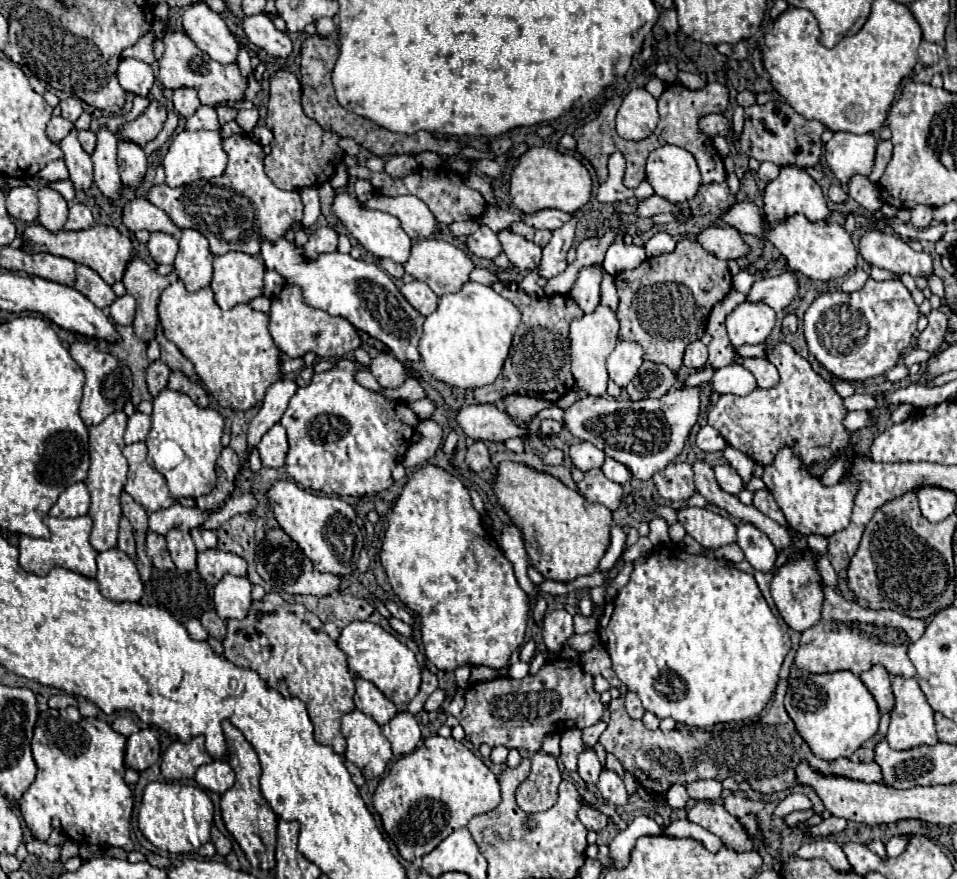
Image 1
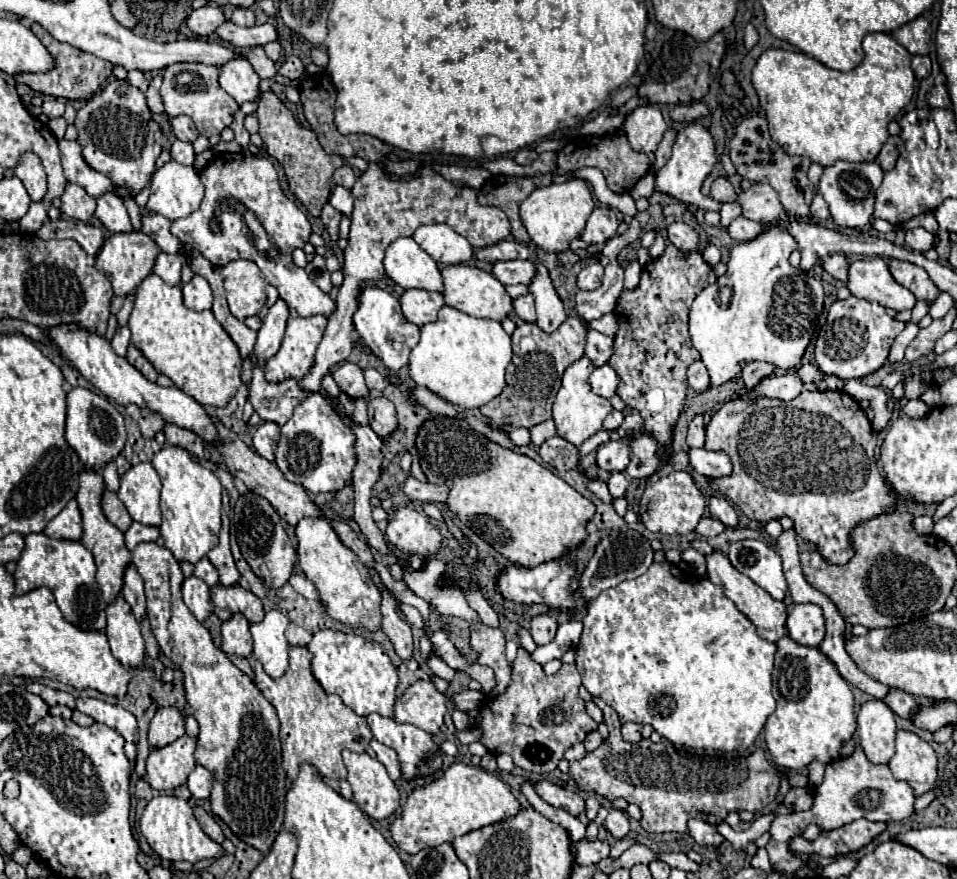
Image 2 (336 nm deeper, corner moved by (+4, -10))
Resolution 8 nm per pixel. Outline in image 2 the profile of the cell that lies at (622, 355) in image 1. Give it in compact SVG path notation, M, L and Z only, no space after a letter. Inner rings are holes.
M606 364L602 368L596 368L590 378L588 378L590 386L592 386L592 392L598 394L598 396L604 396L604 398L610 398L612 394L616 394L616 386L618 386L618 378L616 378L616 372Z

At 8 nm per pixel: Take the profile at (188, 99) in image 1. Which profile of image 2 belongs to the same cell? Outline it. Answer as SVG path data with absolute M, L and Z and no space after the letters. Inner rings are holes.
M188 116L174 118L172 120L172 130L174 130L176 138L182 140L182 142L190 142L192 144L198 138L198 130L196 130L192 118L188 118Z

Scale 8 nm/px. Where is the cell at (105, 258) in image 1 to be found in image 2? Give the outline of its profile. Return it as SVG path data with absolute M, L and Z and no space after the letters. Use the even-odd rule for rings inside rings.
M128 232L128 234L112 234L100 254L96 256L96 268L100 272L106 274L106 278L110 280L112 284L112 290L114 294L118 296L126 296L130 294L146 276L152 274L152 268L154 268L154 262L156 262L156 256L158 256L158 246L156 242L146 236L144 232Z

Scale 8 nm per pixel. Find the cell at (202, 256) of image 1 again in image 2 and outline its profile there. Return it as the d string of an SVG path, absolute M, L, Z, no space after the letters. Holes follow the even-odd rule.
M198 274L188 284L182 286L182 294L184 294L184 304L190 310L204 312L204 310L212 308L212 300L214 298L212 298L210 284L202 276L198 276Z

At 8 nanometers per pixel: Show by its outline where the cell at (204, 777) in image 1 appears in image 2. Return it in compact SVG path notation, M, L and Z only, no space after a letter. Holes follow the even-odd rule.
M196 766L188 776L188 790L194 798L208 798L212 790L212 774L204 766Z

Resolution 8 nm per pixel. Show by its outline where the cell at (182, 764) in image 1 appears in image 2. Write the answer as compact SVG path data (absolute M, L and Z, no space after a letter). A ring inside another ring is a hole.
M188 734L180 736L176 742L166 744L162 748L154 748L146 760L146 780L158 790L174 790L186 784L188 774L194 770L196 740Z

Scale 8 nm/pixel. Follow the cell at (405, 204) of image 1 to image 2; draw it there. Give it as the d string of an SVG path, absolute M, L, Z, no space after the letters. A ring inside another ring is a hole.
M448 224L420 226L412 238L440 266L464 264L464 262L470 262L474 256L470 242L464 236L460 236L454 228L450 228Z

